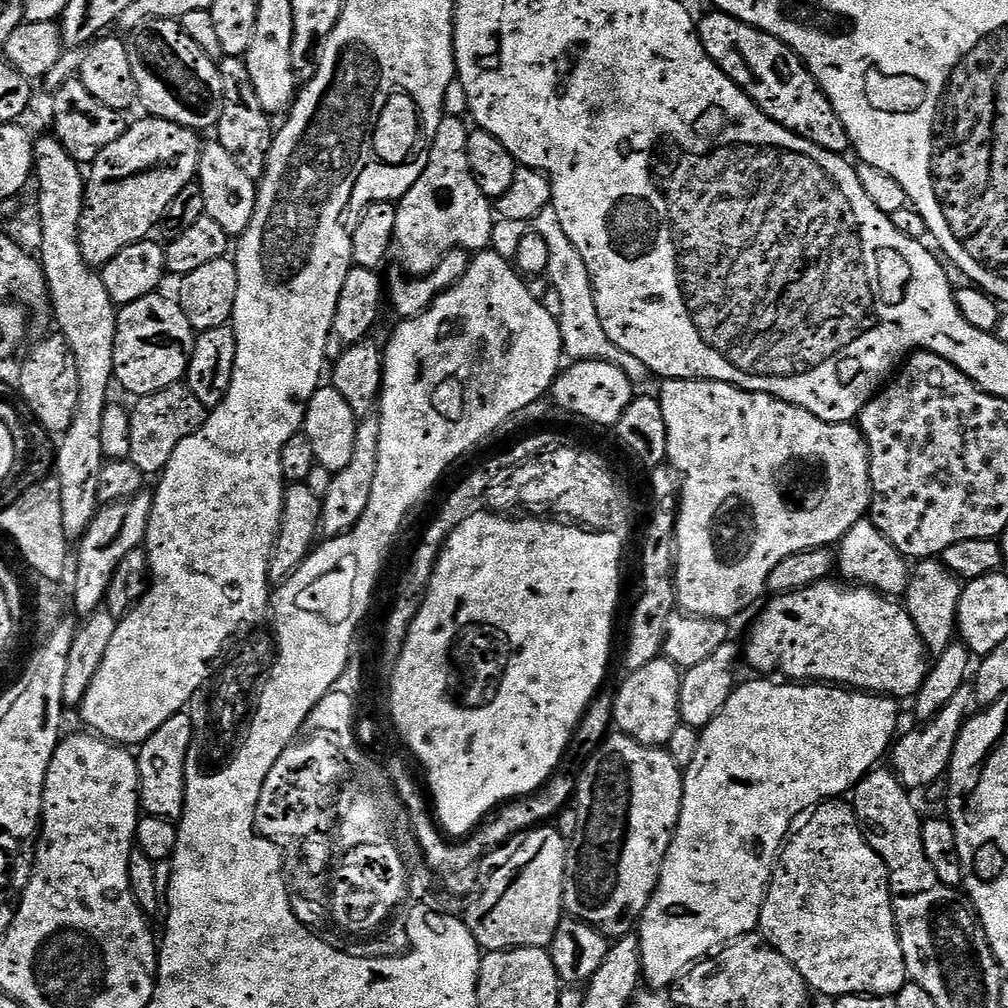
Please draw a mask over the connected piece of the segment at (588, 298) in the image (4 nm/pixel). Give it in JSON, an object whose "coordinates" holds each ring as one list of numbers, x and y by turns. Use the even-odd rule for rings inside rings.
{"coordinates":[[552,207,542,210,542,214,538,214,535,218,534,230,544,239,550,250,550,266,546,273,546,280,552,283,552,288,560,299,558,319,565,357,572,362,578,360,610,362,623,370,632,379,633,385,640,386,644,379,649,379,648,367,638,362,634,354,626,354,626,350,614,346,614,342,610,342,610,334,602,330,602,318,598,318,598,306,594,302,594,286,590,278,590,270,586,262,582,262,582,254,574,250,574,242,566,238,566,230,562,230,562,222,558,219,558,210]]}

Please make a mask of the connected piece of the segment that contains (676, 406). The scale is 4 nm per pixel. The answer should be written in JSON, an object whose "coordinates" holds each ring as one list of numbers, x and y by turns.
{"coordinates":[[664,380,661,385,658,399,666,418,668,460,680,479,680,507,676,514,676,602,690,616,732,622,760,595,765,595,770,570,774,570,782,558,790,558,790,554,798,554,802,550,835,545,859,520,865,519,872,502,868,444,855,423,822,422,822,418,810,414,806,409,796,404,787,404,785,400,765,392,748,392,745,388,736,388,717,380]]}

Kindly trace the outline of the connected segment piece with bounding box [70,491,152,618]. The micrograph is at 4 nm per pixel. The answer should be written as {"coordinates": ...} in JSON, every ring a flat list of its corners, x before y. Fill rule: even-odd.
{"coordinates":[[147,491,137,492,131,496,129,500,117,500,115,504,103,505,96,513,96,517,89,524,89,528,85,530,84,536,78,541,80,553,74,556,74,572,76,568,76,585,72,588,72,600,70,596,70,604,74,609,77,617,83,618,101,611,104,599,106,598,106,590,110,590,110,578,114,578,114,570,118,570,118,562,122,562,122,558,126,558,126,554,130,554,130,550,141,547,148,539,148,523,150,522,150,514,152,513,152,496]]}

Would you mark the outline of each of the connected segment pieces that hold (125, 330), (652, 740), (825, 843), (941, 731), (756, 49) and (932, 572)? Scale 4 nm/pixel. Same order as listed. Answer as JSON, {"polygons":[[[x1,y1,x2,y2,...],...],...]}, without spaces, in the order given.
{"polygons":[[[153,294,146,298,138,298,138,302,130,302,129,304,123,305,117,311,117,337,114,339,114,364,113,374,114,380,117,385,119,383,128,392,133,392,133,397,139,398,141,396,149,396,154,394,158,390,166,390,170,386,181,383,187,377,188,374,188,363,192,357,192,345,194,343,194,329,190,326,190,322,186,318,186,314,180,309,179,303,175,299,167,300,166,297,160,296,161,294]],[[663,658,646,662,646,666,628,672,620,684,620,689,615,689,614,692,616,705,612,718,615,731,651,748,667,746,674,730,678,730,682,723,678,706,681,675,681,669,677,668,674,662]],[[840,798,825,800,816,805,808,818,789,835,780,850,780,859,772,870,772,880,760,911,759,935,802,974,813,993,821,992,831,998,895,997,902,986,909,983,909,978,896,929,896,911,892,908,892,888,888,884,886,866,860,829,851,803]],[[966,682,934,719,921,723,920,728,913,732,908,732,895,741,890,752,890,767,895,772,897,778,904,783,905,788,917,790,916,788,928,788,936,779,943,777,947,773,948,767,952,764,954,746,960,737,960,731,964,729,964,724,968,720,974,708,974,688,971,683]],[[712,10,704,21,700,20,698,31,710,59,771,120,827,152,844,154,849,151,848,131,842,126,834,106,808,71,807,64,781,40,719,10]],[[943,559,922,560,911,569,902,603,910,614,925,649,933,657,940,656,942,650,946,650,946,646,950,646,957,639,956,619,961,593,961,581,946,567]]]}

